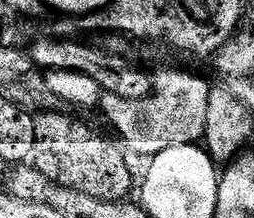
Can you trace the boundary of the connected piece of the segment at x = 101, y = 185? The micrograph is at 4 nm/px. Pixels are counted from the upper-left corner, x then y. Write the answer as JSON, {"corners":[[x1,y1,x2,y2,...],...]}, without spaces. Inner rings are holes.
{"corners":[[64,112,35,115,36,143,32,158,36,169,42,172,42,176,62,184,62,188,74,188,78,192,86,192,86,196,96,194,107,202,127,199,132,190,132,170,128,167,129,155,122,149,121,143,103,138,86,123,75,122,66,115]]}

